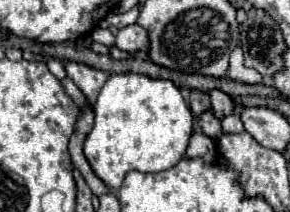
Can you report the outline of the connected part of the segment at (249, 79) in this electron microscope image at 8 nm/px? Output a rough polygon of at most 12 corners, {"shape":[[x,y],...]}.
{"shape":[[231,53],[229,77],[241,83],[261,83],[255,69],[243,65],[243,53]]}

